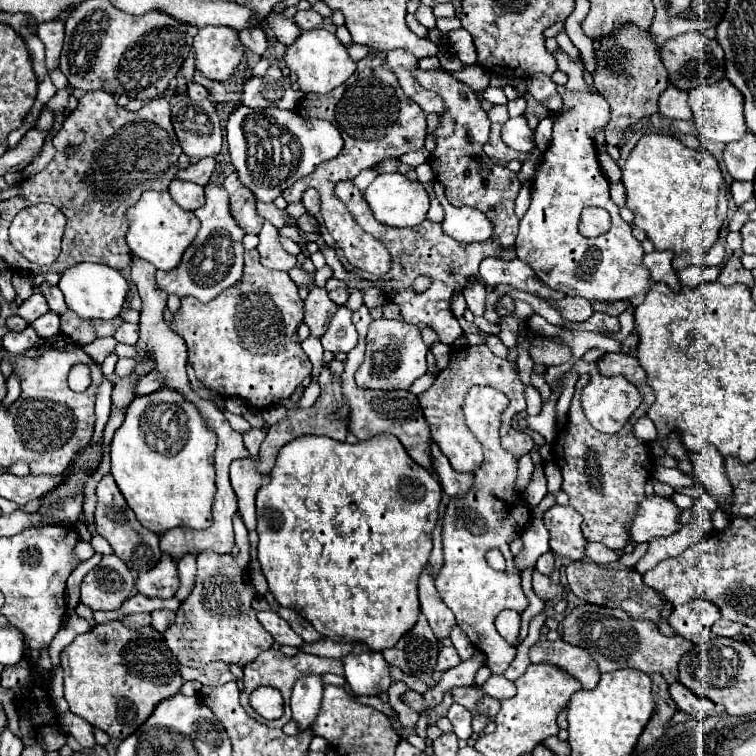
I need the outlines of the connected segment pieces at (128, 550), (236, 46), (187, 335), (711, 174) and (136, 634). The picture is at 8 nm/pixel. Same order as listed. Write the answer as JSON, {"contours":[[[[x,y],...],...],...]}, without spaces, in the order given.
{"contours":[[[[105,474],[97,486],[97,508],[95,508],[95,530],[111,544],[113,552],[127,564],[133,572],[147,572],[151,570],[159,558],[159,536],[139,524],[133,510],[127,506],[123,494],[119,492],[111,474]]],[[[205,26],[199,30],[199,34],[193,40],[193,48],[197,54],[197,70],[211,80],[219,80],[225,82],[227,78],[233,76],[233,72],[237,70],[237,66],[243,60],[243,52],[245,46],[239,40],[239,32],[227,26]]],[[[249,250],[245,252],[245,270],[241,280],[207,304],[201,304],[191,296],[181,298],[181,308],[173,314],[171,330],[185,340],[189,364],[207,388],[221,398],[235,396],[247,400],[251,408],[261,410],[277,404],[279,400],[289,400],[295,388],[301,386],[301,382],[311,374],[311,362],[305,356],[297,336],[297,328],[303,322],[303,312],[303,300],[299,298],[297,286],[289,274],[267,270],[259,262],[259,252]]],[[[647,134],[633,148],[623,166],[623,186],[627,192],[627,208],[635,214],[635,226],[647,232],[647,238],[657,250],[673,250],[673,268],[683,270],[691,264],[703,264],[705,254],[717,242],[723,220],[727,218],[727,190],[717,168],[717,160],[707,150],[693,150],[681,144],[677,136]]],[[[121,622],[97,624],[63,650],[61,662],[69,710],[117,740],[131,736],[159,702],[175,696],[183,686],[177,656],[151,626],[133,630]]]]}

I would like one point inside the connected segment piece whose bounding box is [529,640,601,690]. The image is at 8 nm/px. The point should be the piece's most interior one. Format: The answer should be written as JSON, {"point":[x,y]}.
{"point":[578,662]}

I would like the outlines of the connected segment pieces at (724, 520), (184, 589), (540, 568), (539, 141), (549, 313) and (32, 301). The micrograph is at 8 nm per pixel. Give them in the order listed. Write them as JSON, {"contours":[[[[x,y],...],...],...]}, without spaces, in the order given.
{"contours":[[[[721,507],[712,514],[712,525],[715,531],[721,532],[730,526],[730,519],[728,521],[728,515],[724,513]]],[[[187,552],[181,560],[179,560],[179,576],[181,576],[181,590],[177,594],[179,600],[185,600],[187,594],[191,592],[191,586],[193,586],[193,580],[195,580],[195,554]]],[[[539,556],[537,560],[537,572],[545,574],[545,576],[551,576],[555,570],[555,558],[553,556]]],[[[547,117],[539,122],[538,126],[534,130],[534,142],[536,147],[541,151],[545,152],[551,143],[552,137],[552,120]]],[[[519,290],[511,292],[509,296],[511,296],[511,298],[519,298],[519,300],[525,300],[525,302],[529,302],[537,314],[541,314],[541,316],[543,316],[547,322],[551,322],[551,324],[555,324],[555,326],[559,326],[559,324],[563,324],[563,322],[565,322],[565,320],[561,318],[559,310],[555,310],[555,308],[551,306],[551,302],[549,302],[549,300],[543,300],[543,298],[535,296],[535,294],[519,292]]],[[[35,292],[31,298],[27,298],[27,300],[19,306],[17,314],[19,314],[27,324],[31,324],[31,322],[37,320],[39,316],[43,316],[47,310],[49,310],[49,306],[47,306],[47,302],[45,302],[45,296],[43,296],[41,292]]]]}

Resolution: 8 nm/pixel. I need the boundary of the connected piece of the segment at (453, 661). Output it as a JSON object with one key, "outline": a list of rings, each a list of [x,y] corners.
{"outline":[[[449,646],[449,648],[443,648],[441,652],[439,652],[439,658],[437,658],[437,666],[435,666],[435,670],[433,670],[433,682],[435,684],[439,684],[439,680],[441,680],[441,676],[443,676],[443,672],[447,672],[449,668],[455,668],[457,664],[461,662],[461,658],[459,658],[459,654],[455,652],[455,648],[453,646]]]}

